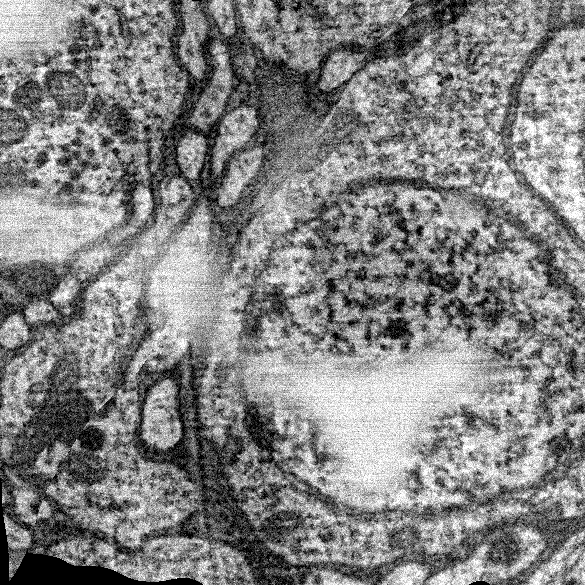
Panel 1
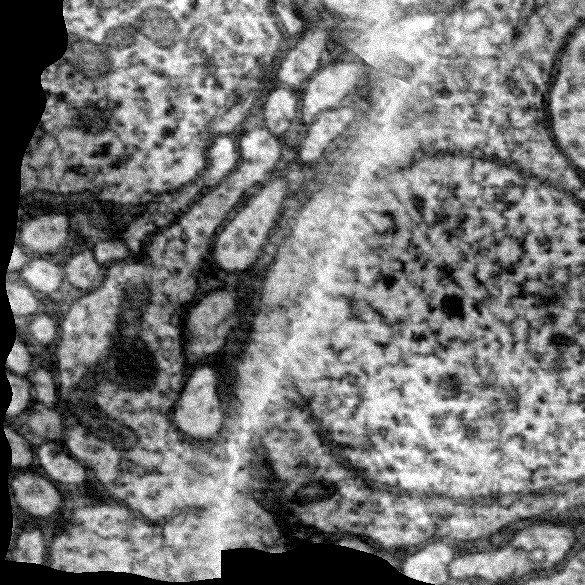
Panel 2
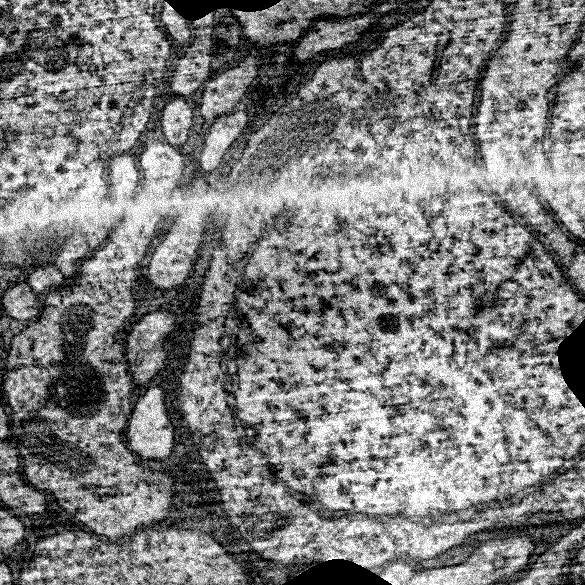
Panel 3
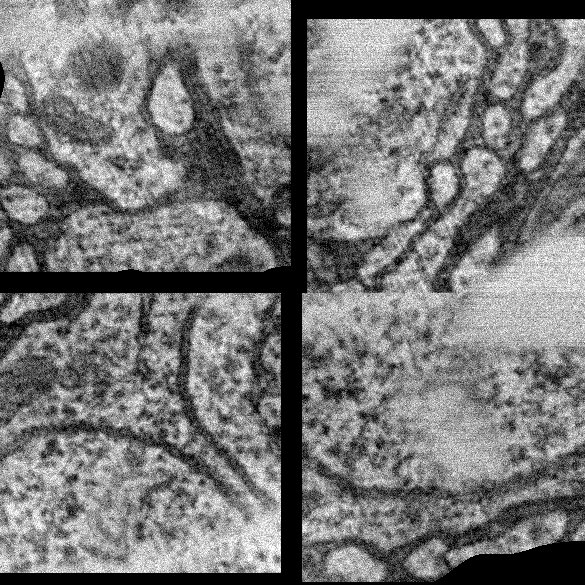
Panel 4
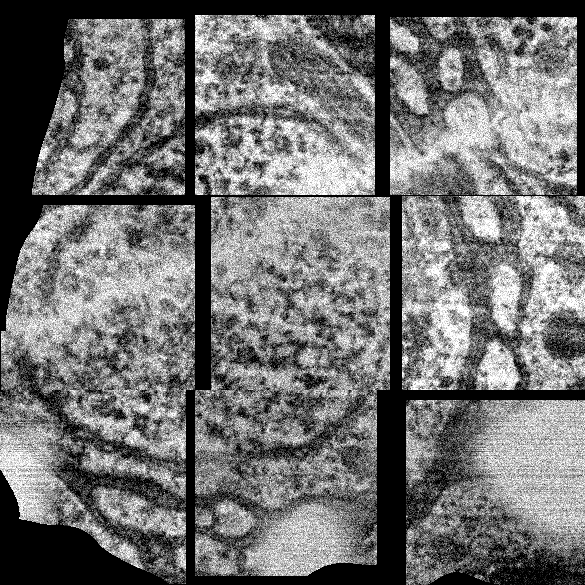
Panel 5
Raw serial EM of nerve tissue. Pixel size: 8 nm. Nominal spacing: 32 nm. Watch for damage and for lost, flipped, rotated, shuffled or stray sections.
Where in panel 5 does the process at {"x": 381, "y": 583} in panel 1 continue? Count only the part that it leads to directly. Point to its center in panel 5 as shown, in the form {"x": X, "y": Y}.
{"x": 233, "y": 521}

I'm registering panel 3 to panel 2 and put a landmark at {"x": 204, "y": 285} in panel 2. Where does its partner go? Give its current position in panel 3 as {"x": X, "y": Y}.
{"x": 144, "y": 303}

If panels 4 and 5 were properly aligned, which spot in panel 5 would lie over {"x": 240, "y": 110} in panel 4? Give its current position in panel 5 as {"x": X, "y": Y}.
{"x": 426, "y": 382}

